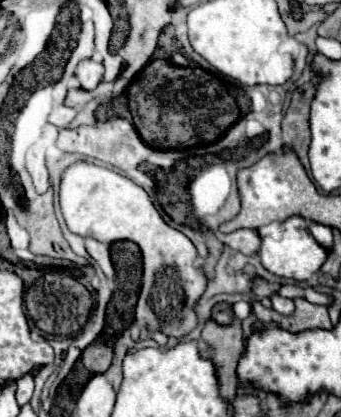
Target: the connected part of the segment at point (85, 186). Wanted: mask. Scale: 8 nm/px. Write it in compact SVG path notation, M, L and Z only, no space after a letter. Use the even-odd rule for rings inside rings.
M77 161L63 171L59 197L61 213L71 233L93 237L101 243L133 241L141 247L143 287L135 311L137 323L145 323L149 331L163 331L167 337L181 339L187 335L197 325L193 307L205 291L207 277L199 267L195 267L195 245L181 231L171 229L161 219L149 195L131 179L107 167Z

